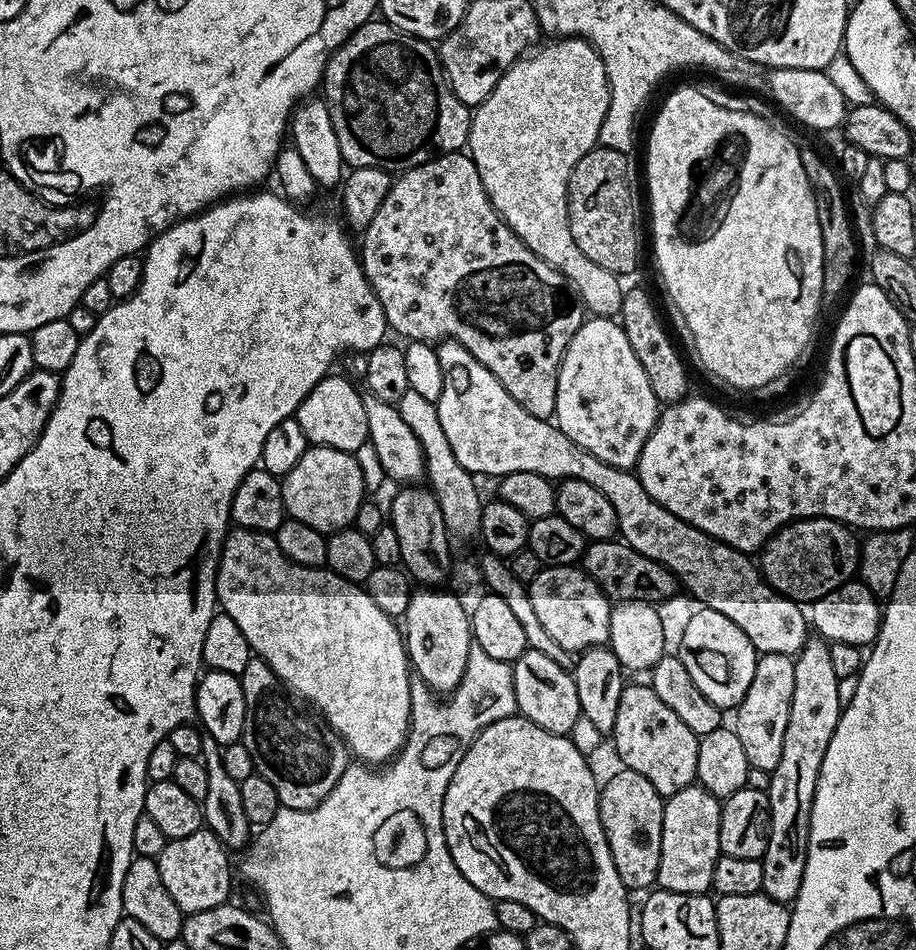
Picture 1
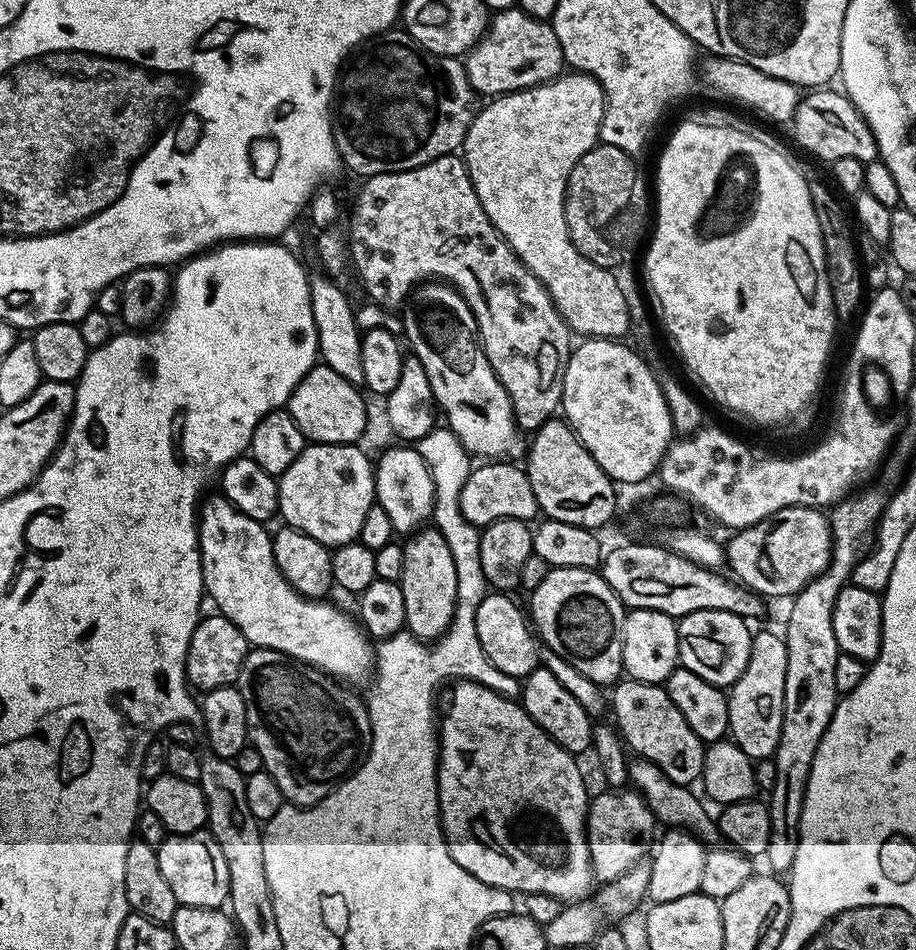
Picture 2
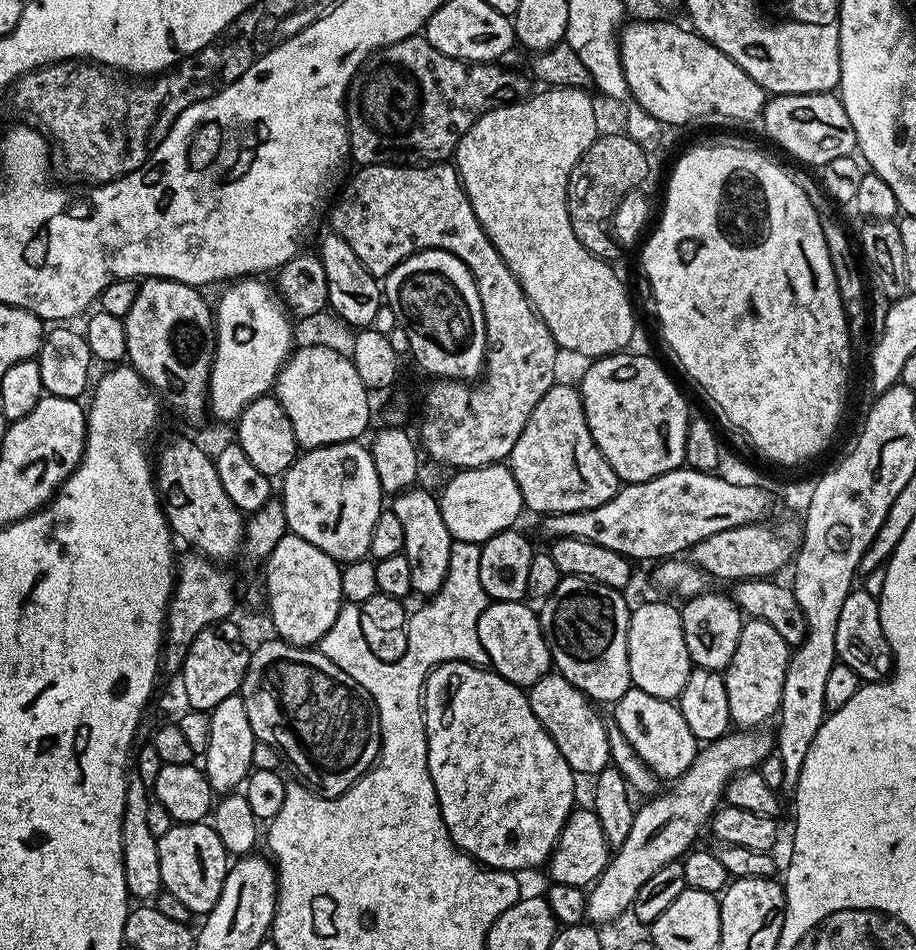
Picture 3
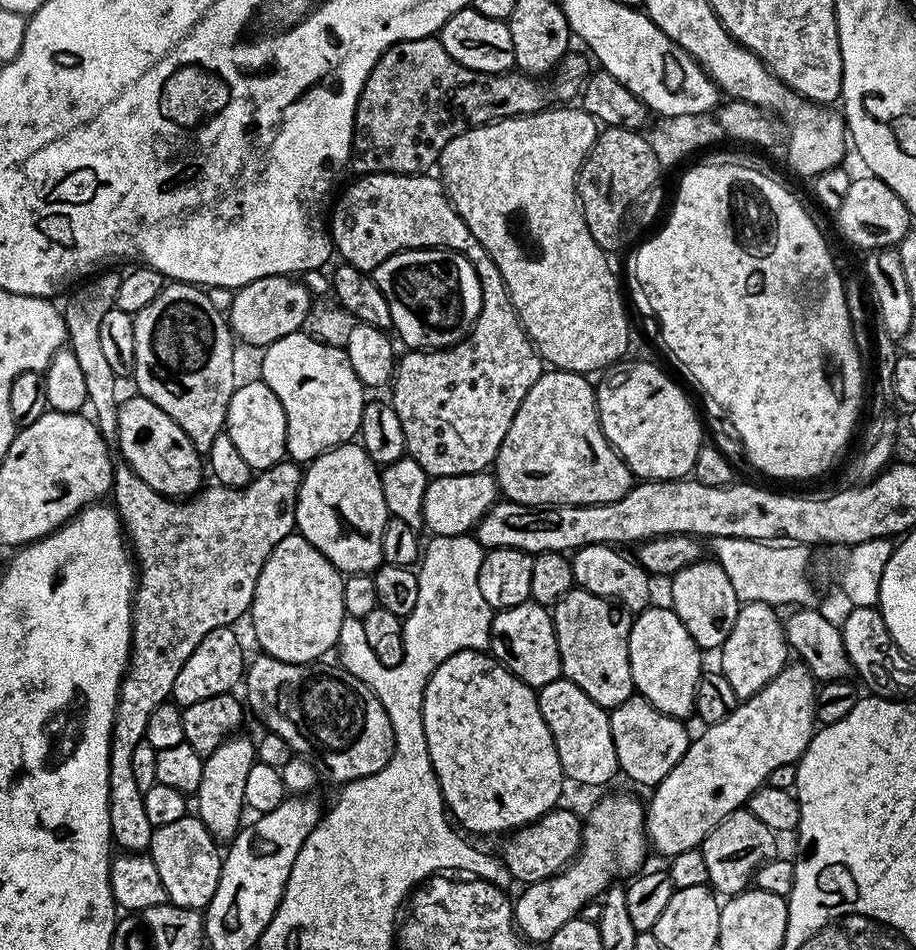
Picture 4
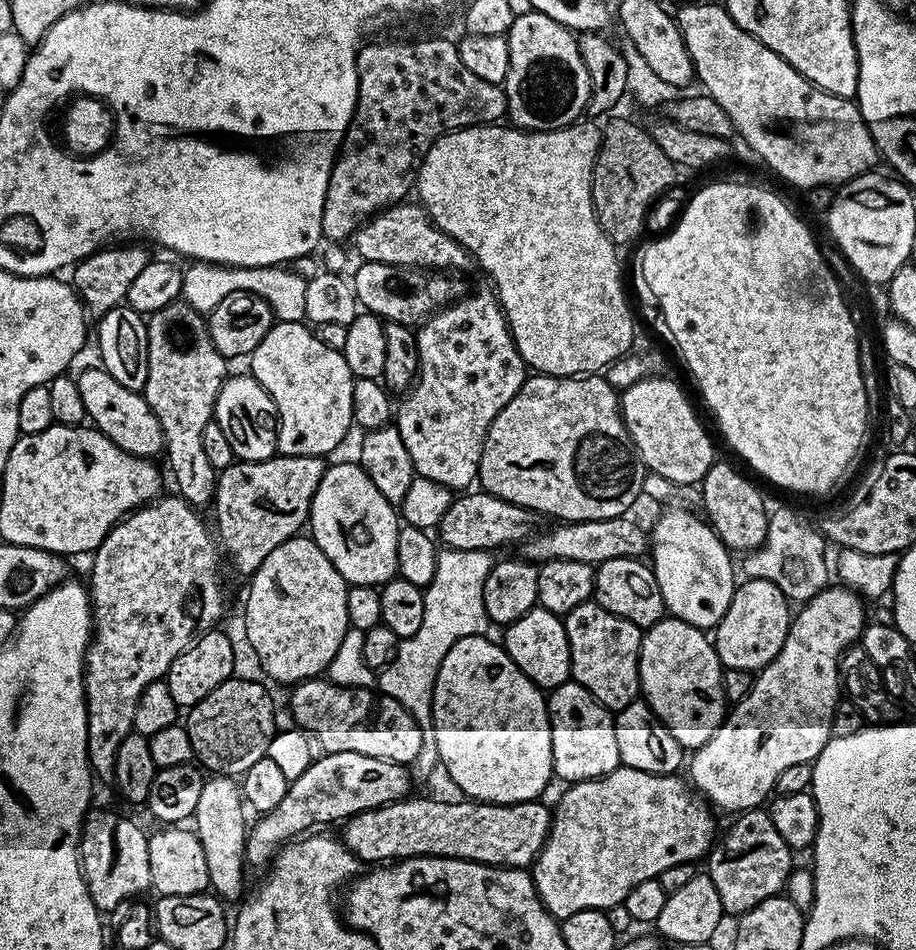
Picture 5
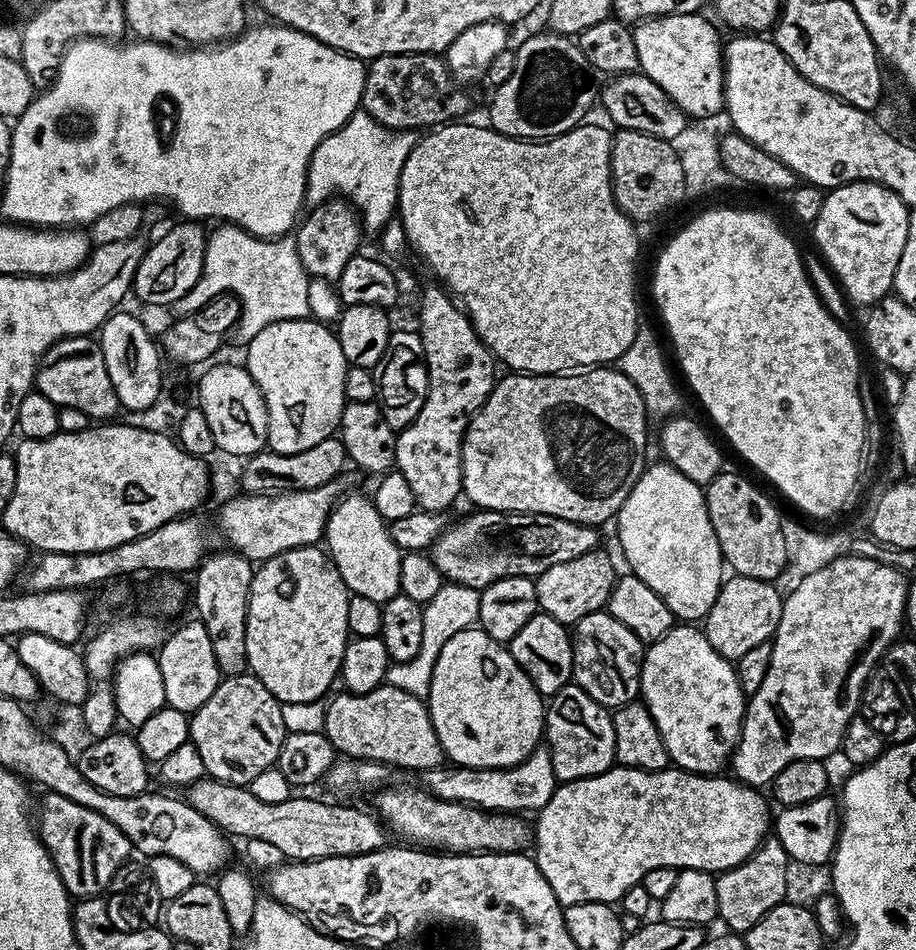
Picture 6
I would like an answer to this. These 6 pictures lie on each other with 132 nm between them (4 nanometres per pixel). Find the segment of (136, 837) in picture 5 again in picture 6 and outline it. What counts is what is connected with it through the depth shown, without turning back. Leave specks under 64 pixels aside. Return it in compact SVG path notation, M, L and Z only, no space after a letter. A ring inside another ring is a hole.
M48 792L45 797L40 804L38 835L62 878L64 889L72 898L103 897L103 892L113 887L120 867L129 863L128 855L134 852L131 842L102 814L78 806L78 802L70 802L70 798L62 798L57 792Z

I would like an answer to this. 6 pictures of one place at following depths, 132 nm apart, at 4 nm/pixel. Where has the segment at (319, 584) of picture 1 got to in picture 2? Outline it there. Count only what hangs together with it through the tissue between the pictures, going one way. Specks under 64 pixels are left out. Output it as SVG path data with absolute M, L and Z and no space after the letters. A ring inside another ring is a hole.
M223 494L215 495L209 495L198 509L204 590L207 599L216 603L215 611L234 622L234 626L242 630L252 648L278 650L304 664L314 666L321 673L329 672L330 675L345 680L348 686L356 686L352 684L360 684L364 679L367 681L374 672L374 644L368 633L342 609L327 604L327 599L309 598L295 592L286 582L282 570L278 570L278 562L274 562L272 536L264 529L267 527L261 521L242 514L242 510L235 508Z

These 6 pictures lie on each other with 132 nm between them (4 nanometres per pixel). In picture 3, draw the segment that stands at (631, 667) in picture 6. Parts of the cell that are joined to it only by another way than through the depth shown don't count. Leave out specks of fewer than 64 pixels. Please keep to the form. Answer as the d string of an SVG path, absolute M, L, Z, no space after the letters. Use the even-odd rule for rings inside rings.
M566 576L558 582L558 590L554 590L554 594L550 594L550 598L543 601L538 608L540 625L544 631L544 636L548 640L548 649L552 655L555 671L568 679L589 700L600 706L603 706L603 704L605 706L615 704L618 698L622 698L622 694L626 694L628 688L633 687L632 679L630 678L630 662L628 661L628 617L630 615L630 603L628 604L628 600L624 595L625 593L619 588L611 588L593 580L587 580L585 576Z

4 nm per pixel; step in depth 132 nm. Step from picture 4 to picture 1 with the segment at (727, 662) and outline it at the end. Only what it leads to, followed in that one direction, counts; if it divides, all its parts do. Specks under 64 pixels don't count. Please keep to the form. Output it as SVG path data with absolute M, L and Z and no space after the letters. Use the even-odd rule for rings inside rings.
M786 654L757 655L754 678L750 678L750 690L735 709L734 730L746 749L749 765L773 772L782 758L782 742L786 738L786 722L790 718L790 702L794 698L795 659Z

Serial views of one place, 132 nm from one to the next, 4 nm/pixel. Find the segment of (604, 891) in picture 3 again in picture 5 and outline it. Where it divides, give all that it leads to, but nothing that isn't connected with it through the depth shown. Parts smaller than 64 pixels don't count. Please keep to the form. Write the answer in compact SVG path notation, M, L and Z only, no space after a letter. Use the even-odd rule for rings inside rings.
M827 586L817 596L802 604L799 609L801 612L797 611L793 615L786 642L782 642L782 650L778 650L775 658L765 668L760 669L752 681L748 696L735 701L710 742L691 753L686 764L687 779L691 787L713 809L721 808L724 812L739 814L761 807L773 795L778 778L789 766L812 764L816 755L832 739L834 710L842 699L840 661L864 632L866 605L851 588L837 587Z

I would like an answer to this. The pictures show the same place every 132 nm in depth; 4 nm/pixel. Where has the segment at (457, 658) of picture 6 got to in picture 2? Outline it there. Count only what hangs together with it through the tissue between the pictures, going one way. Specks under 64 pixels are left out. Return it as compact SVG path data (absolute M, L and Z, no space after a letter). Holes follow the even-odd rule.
M457 680L451 685L448 693L442 696L442 711L438 716L438 739L440 741L440 758L436 765L436 789L440 799L440 827L444 830L444 838L448 842L448 852L478 882L486 882L495 888L501 888L513 894L550 894L550 898L558 898L562 902L584 902L593 895L594 877L590 850L586 838L585 822L588 821L588 801L590 791L584 785L584 776L576 765L577 757L554 742L534 722L534 718L525 710L523 703L513 697L504 696L500 692L490 690L475 680Z

